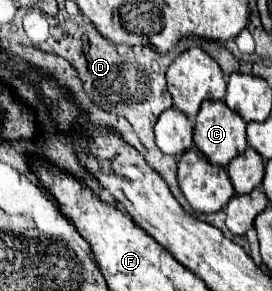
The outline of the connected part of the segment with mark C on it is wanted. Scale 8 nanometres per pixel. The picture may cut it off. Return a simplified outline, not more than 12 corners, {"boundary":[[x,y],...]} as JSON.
{"boundary":[[223,100],[203,102],[195,146],[227,166],[247,148],[245,122]]}

